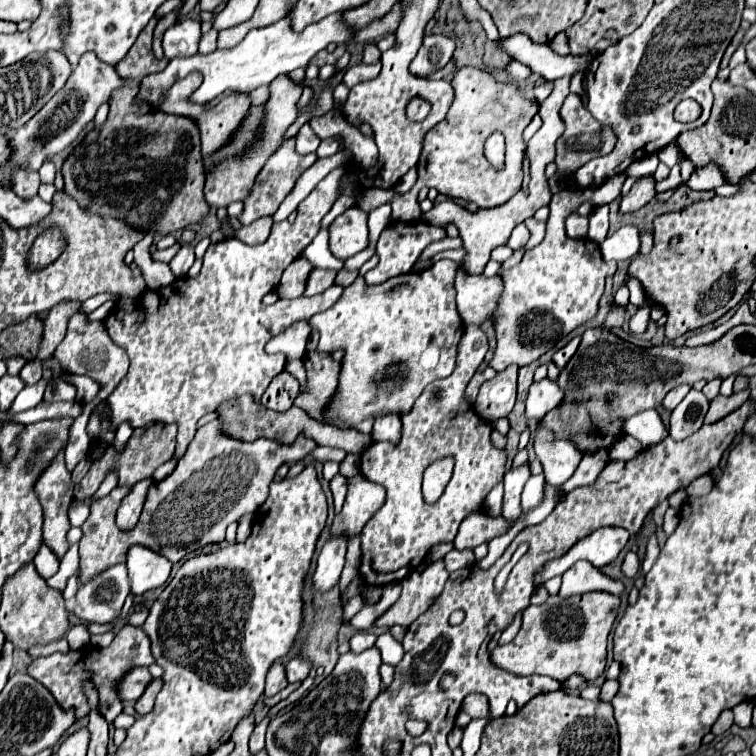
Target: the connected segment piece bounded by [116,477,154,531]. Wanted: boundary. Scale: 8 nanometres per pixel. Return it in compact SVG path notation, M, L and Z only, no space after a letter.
M152 477L142 479L136 485L132 485L128 495L122 499L122 503L120 503L118 511L116 511L116 525L122 531L130 531L130 529L136 527L136 523L140 519L140 513L142 513L142 507L144 507L144 501L146 501L148 485L154 485Z

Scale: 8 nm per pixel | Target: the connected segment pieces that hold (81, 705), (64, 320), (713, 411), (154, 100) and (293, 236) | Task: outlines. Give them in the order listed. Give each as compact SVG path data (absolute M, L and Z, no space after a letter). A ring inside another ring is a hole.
M124 625L122 629L118 629L114 641L110 647L106 649L94 649L92 645L87 645L80 650L71 650L68 655L56 652L48 657L36 657L30 661L28 665L28 675L36 673L34 679L38 679L44 687L48 687L52 691L52 695L56 697L56 701L60 701L60 705L64 705L64 709L74 707L76 709L76 717L84 717L88 715L88 703L86 697L82 693L82 681L92 679L100 691L100 711L104 713L104 717L108 721L114 721L123 711L123 705L114 691L114 683L130 669L136 665L152 665L154 657L150 653L150 641L148 635L142 631L142 627L134 627L134 625ZM38 665L40 671L38 673ZM42 675L42 677L38 677Z
M64 301L60 305L56 305L44 319L44 341L40 345L40 353L38 353L38 359L48 359L52 357L54 349L60 345L60 341L64 339L64 333L66 333L66 325L68 325L68 319L80 311L82 307L82 301Z
M744 389L740 393L734 393L730 397L722 397L718 395L712 403L710 403L710 409L704 417L704 423L714 423L716 419L722 419L724 415L728 415L730 411L736 411L738 407L742 407L742 403L746 403L750 399L750 389Z
M334 13L334 15L328 15L324 17L322 21L318 23L312 23L308 25L304 31L300 33L294 33L288 25L288 21L280 19L278 23L272 23L268 27L260 27L260 29L252 29L244 41L232 49L216 49L208 55L202 55L202 53L196 53L192 57L182 57L182 59L172 59L164 71L160 73L152 73L152 75L146 75L142 81L140 81L140 87L138 87L138 95L134 97L134 105L142 105L142 103L148 103L156 109L160 109L160 105L164 103L164 97L168 93L168 89L182 77L186 77L188 73L192 71L198 71L202 73L204 81L202 85L190 95L190 101L192 103L208 103L212 99L216 99L218 95L222 95L224 91L240 91L240 93L246 93L246 91L252 91L256 87L262 87L262 85L270 85L270 81L282 73L290 73L294 71L296 67L304 67L308 65L308 61L320 51L320 49L326 49L328 43L344 43L348 41L350 37L354 35L352 29L348 29L344 23L342 23L342 15L340 13Z
M338 167L330 171L316 189L300 203L298 217L294 223L274 223L270 237L266 243L260 245L244 245L240 239L224 239L220 243L212 243L204 255L204 265L198 277L194 279L178 279L176 283L154 291L156 305L148 305L146 297L140 299L140 307L146 311L146 321L142 325L136 323L138 313L124 313L114 311L106 317L106 327L112 337L112 341L126 349L130 357L130 369L126 377L120 381L116 391L108 397L110 409L112 409L112 427L118 427L122 421L130 421L134 427L144 427L148 421L170 421L176 423L178 431L176 437L176 449L174 459L180 461L196 433L198 419L210 411L214 411L218 405L238 399L242 395L252 395L254 401L260 401L270 381L284 369L286 357L284 353L268 355L266 343L276 337L278 333L286 331L290 325L302 319L310 319L312 315L324 311L324 309L312 309L310 313L304 313L302 309L296 309L292 305L288 307L264 307L262 297L268 291L274 291L280 283L282 271L304 251L304 247L316 237L320 229L322 217L330 211L332 203L336 201L340 193L340 177L346 171L346 167Z

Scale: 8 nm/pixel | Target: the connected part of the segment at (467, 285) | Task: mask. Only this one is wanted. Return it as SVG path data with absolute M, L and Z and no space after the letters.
M460 267L456 271L456 291L456 305L464 325L482 325L484 321L494 325L498 301L504 293L504 281L500 275L470 275Z

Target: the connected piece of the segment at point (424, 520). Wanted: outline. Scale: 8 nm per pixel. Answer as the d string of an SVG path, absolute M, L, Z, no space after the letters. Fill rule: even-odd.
M466 327L460 341L454 373L428 385L416 401L412 413L402 417L402 441L398 445L372 443L360 457L360 471L372 483L386 489L386 501L362 529L362 565L360 575L366 585L386 585L394 579L404 579L416 571L428 551L440 543L452 543L458 525L474 511L484 511L488 493L504 479L506 449L496 449L490 443L492 427L478 419L472 405L464 399L464 389L474 377L478 365L488 353L488 341L480 327ZM452 457L454 473L442 497L436 503L426 503L422 497L422 473L436 459Z

